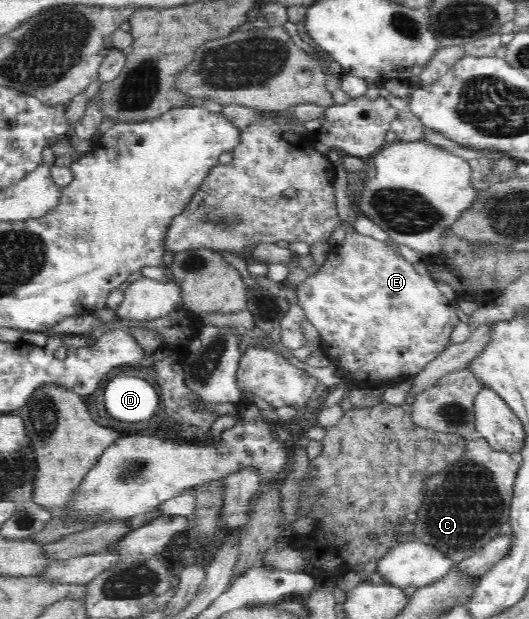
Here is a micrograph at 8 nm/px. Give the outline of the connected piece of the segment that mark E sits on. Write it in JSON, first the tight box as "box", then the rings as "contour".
{"box":[296,225,460,387],"contour":[[[351,225],[347,227],[344,243],[338,246],[332,245],[327,259],[319,270],[313,276],[298,283],[296,288],[298,296],[297,306],[304,310],[305,319],[310,321],[319,332],[321,341],[320,350],[328,356],[330,363],[343,373],[341,376],[344,382],[358,386],[374,387],[377,384],[384,383],[387,379],[392,379],[392,377],[398,377],[399,375],[413,377],[417,373],[420,373],[430,361],[436,359],[436,356],[446,349],[445,345],[450,341],[450,333],[460,323],[460,319],[456,314],[455,302],[448,302],[448,299],[440,292],[438,284],[432,275],[420,274],[414,268],[414,264],[403,258],[392,246],[388,246],[386,242],[372,239],[372,237],[358,234]]]}

